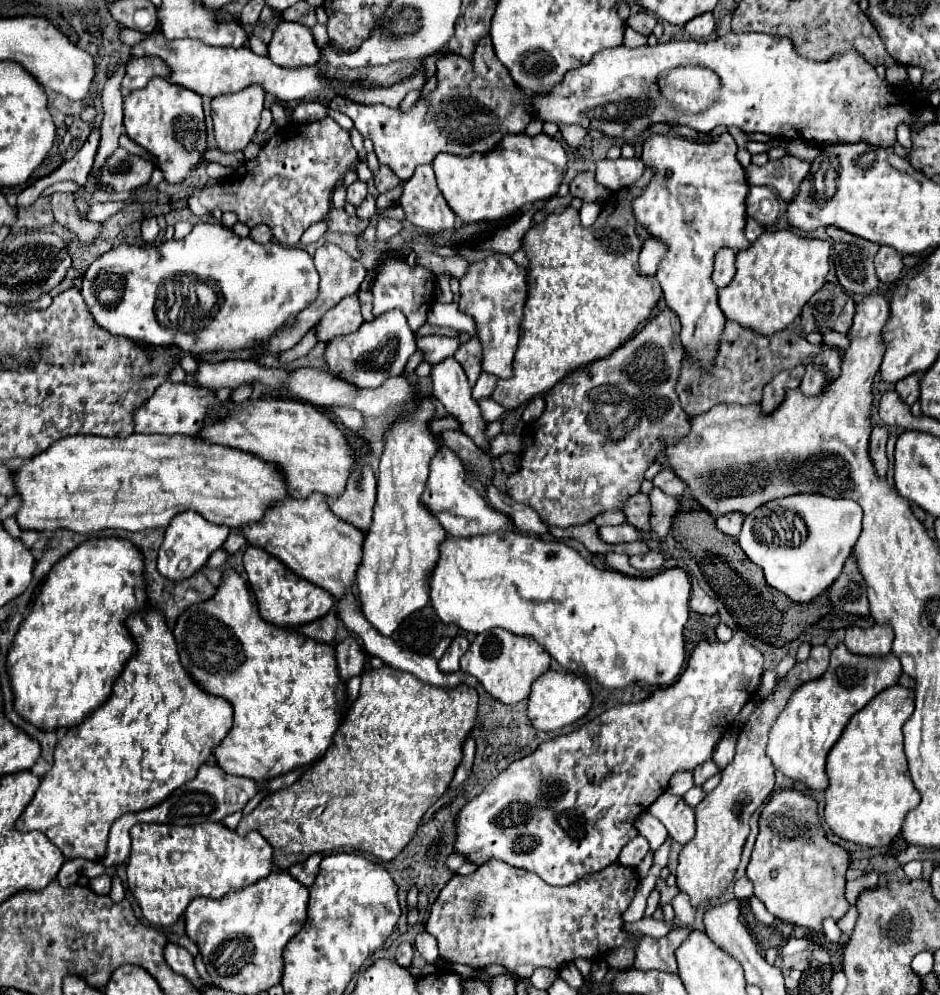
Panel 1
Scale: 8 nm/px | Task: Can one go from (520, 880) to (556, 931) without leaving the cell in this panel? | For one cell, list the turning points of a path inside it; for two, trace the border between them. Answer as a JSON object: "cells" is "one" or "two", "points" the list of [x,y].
{"cells":"one","points":[[549,901]]}

